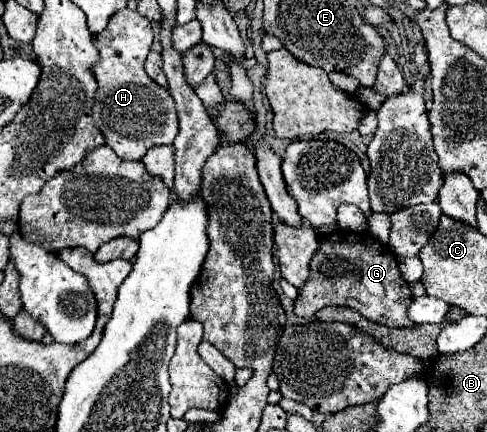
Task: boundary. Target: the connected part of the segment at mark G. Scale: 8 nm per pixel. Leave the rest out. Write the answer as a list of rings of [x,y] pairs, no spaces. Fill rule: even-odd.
[[[333,232],[329,236],[319,238],[319,250],[313,254],[313,258],[309,262],[309,278],[299,288],[299,294],[297,294],[297,300],[293,306],[295,306],[295,314],[301,318],[311,318],[317,310],[321,310],[325,306],[349,306],[349,308],[359,310],[371,322],[385,324],[389,328],[409,328],[409,326],[415,326],[407,316],[407,308],[409,308],[411,300],[413,300],[413,296],[409,290],[409,284],[403,280],[403,276],[397,268],[395,254],[387,246],[379,244],[371,236]]]

